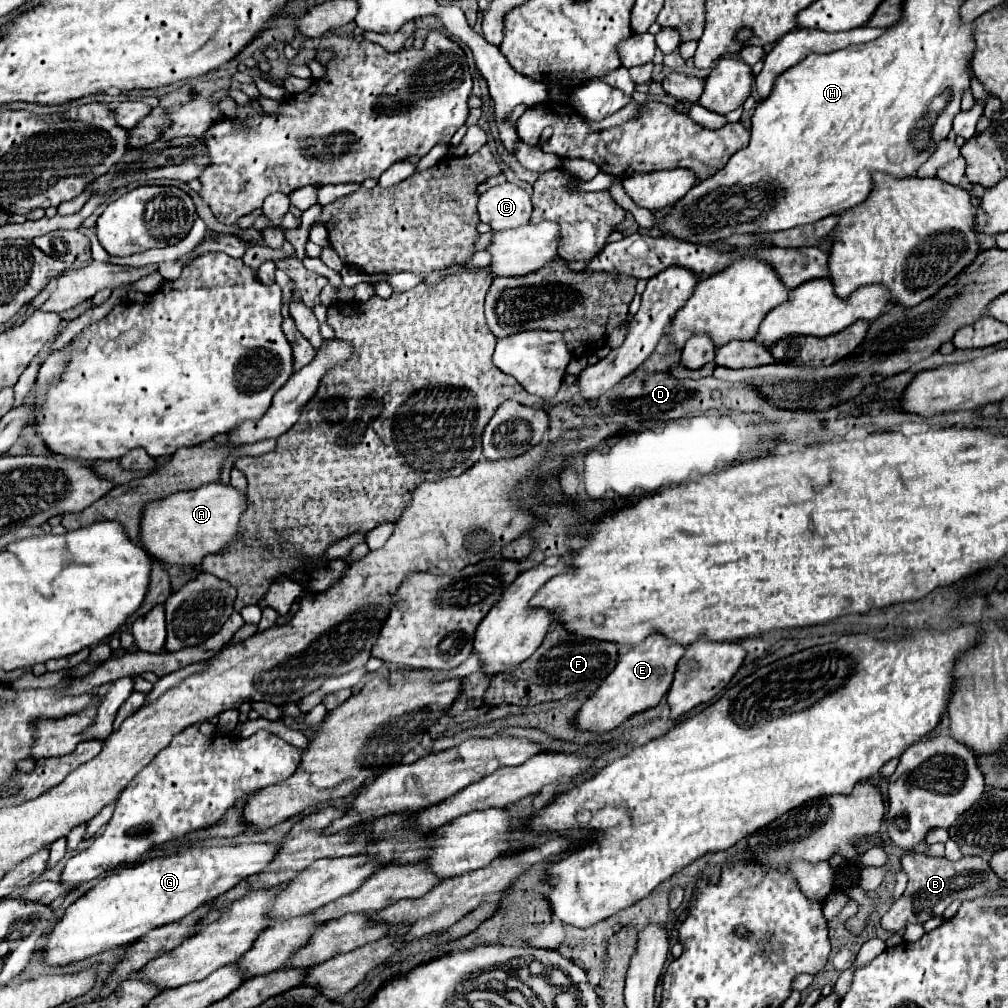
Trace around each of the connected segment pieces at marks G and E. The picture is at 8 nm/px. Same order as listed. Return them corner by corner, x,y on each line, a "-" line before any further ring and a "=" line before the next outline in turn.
266,842
192,848
112,872
66,910
44,946
44,960
50,966
64,966
108,948
134,942
158,926
178,922
198,906
228,892
238,882
262,872
274,860
274,854
278,854
278,846
=
652,632
636,650
634,650
634,646
624,650
616,668
610,672
610,676
600,684
600,688
578,710
578,714
576,714
578,726
582,730
606,732
606,730
620,726
628,716
656,706
660,702
660,698
668,692
672,678
674,678
676,664
684,656
684,650
686,648
682,644
674,644
660,632

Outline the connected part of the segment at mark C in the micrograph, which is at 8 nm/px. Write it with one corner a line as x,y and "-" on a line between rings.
512,182
494,186
480,194
478,214
480,220
488,222
494,230
526,226
532,216
530,194

